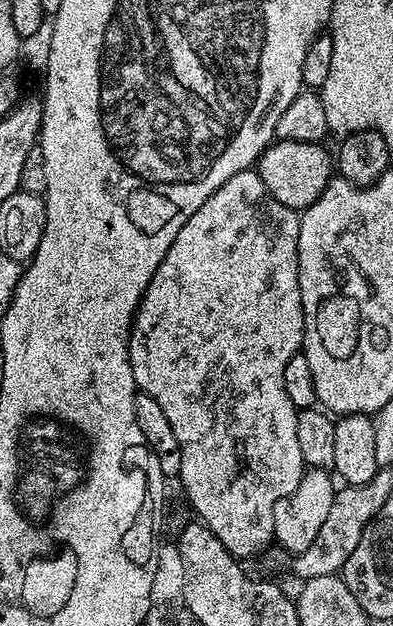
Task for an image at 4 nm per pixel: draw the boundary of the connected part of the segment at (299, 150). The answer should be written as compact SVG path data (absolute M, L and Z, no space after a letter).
M306 141L273 142L258 160L258 170L269 195L297 213L307 212L321 202L320 194L329 190L334 179L334 159L323 151L320 143Z

